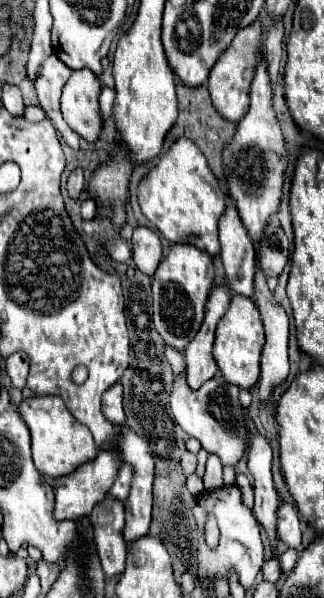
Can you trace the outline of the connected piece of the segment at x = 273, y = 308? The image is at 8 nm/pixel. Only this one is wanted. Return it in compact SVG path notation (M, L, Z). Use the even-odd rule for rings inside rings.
M255 263L255 303L261 313L261 321L265 325L265 347L263 347L263 355L261 355L261 381L259 381L259 397L261 397L261 401L265 401L273 393L273 389L289 375L289 361L287 361L289 317L287 317L285 309L275 301L273 293L267 289L267 277L263 275L263 271L259 269L257 263Z

